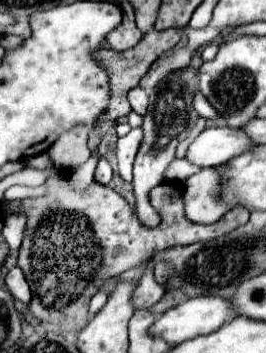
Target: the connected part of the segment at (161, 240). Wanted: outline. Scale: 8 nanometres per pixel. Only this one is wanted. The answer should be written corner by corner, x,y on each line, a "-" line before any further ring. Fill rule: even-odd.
61,176
49,178
47,186
49,194
45,198
23,200
21,212
27,214
29,222
17,264
31,286
33,298
29,302
29,312
45,324
43,328
47,332
57,334
75,334
89,322
89,300
111,276
119,276
137,264
149,262
155,252
169,246
187,246
219,238
247,224
247,218
239,218
239,210
227,212
213,224
195,224
187,220
183,186
179,182
163,182
151,190
151,204
161,214
161,224
155,230
145,228
137,220
135,208
109,186
93,182
85,192
73,192

